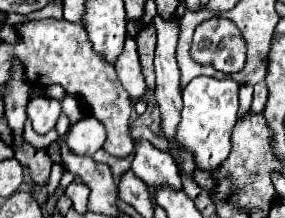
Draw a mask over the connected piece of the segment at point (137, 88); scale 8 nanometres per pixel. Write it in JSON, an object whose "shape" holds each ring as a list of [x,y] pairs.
{"shape":[[[127,36],[125,38],[125,48],[121,52],[121,56],[117,58],[117,76],[123,84],[123,88],[131,94],[131,98],[141,98],[145,92],[145,80],[141,74],[141,66],[139,66],[139,56],[137,56],[137,44],[135,38]]]}

